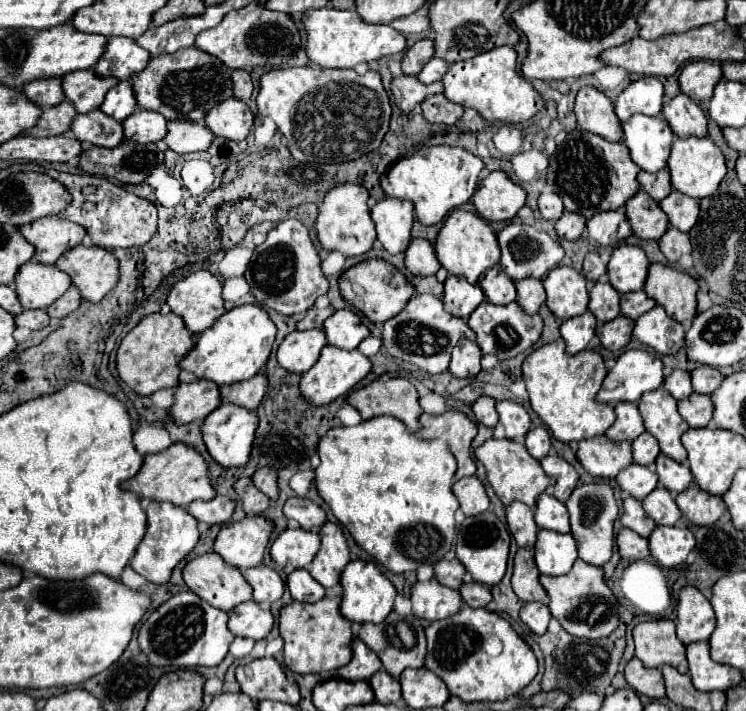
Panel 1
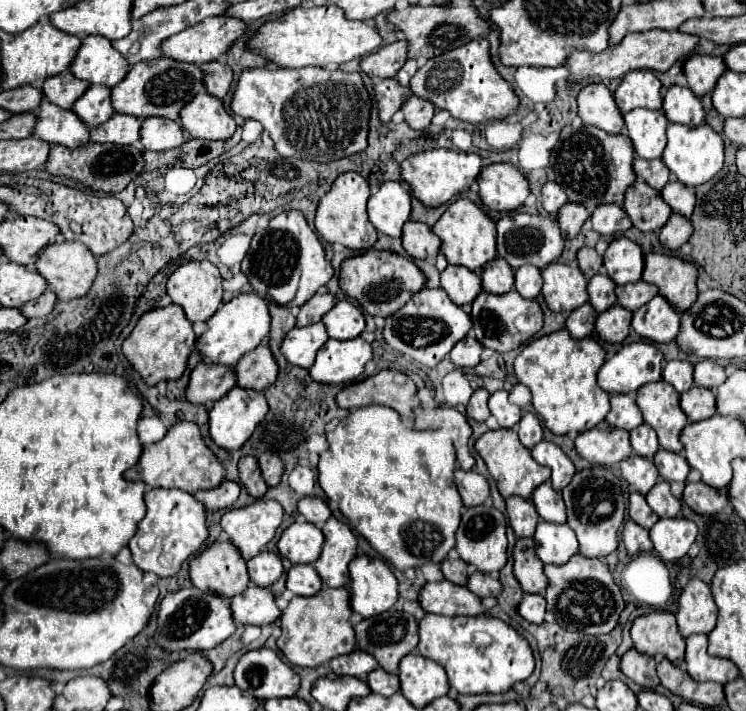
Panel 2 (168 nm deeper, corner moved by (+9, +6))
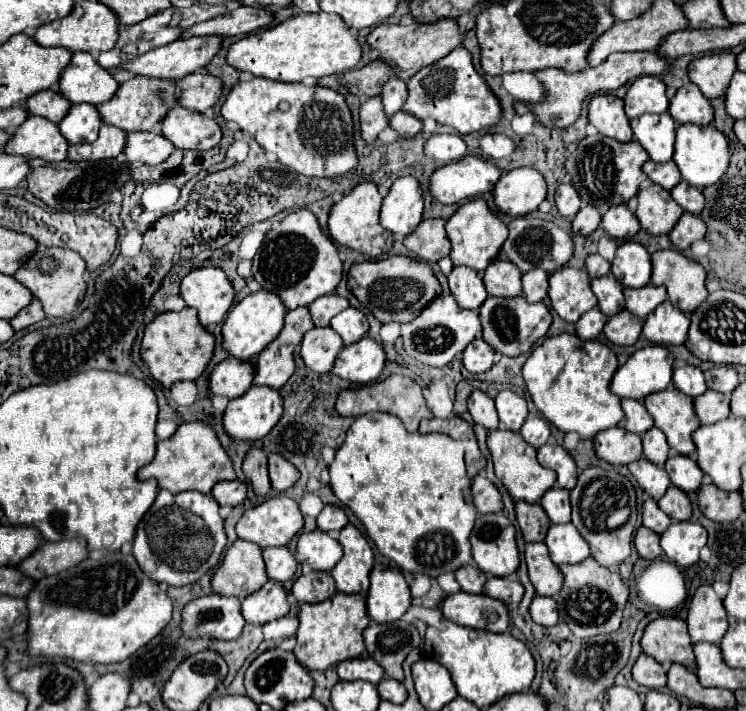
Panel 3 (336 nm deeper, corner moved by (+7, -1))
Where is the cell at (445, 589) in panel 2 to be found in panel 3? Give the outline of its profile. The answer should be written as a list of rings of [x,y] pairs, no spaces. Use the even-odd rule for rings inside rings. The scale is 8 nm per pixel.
[[[456,592],[446,596],[438,604],[438,608],[446,620],[466,628],[478,628],[488,632],[506,632],[510,628],[508,606],[484,594]]]

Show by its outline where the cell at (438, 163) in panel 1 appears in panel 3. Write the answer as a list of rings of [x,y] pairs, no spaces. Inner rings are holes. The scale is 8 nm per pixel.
[[[464,156],[460,162],[440,166],[430,176],[430,194],[442,204],[456,204],[476,194],[492,192],[500,170],[480,156]]]

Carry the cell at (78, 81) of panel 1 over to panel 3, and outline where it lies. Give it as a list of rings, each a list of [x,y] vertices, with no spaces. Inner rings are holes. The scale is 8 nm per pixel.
[[[58,90],[36,92],[26,102],[26,108],[28,108],[30,114],[44,116],[44,118],[48,118],[52,122],[60,122],[68,114],[70,106],[72,106],[72,102],[68,102],[68,98],[64,98]]]

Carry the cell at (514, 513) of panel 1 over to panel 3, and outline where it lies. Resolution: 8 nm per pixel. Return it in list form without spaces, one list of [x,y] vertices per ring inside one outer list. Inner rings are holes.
[[[522,500],[516,502],[516,520],[526,542],[542,542],[550,528],[548,516],[540,504],[528,504]]]

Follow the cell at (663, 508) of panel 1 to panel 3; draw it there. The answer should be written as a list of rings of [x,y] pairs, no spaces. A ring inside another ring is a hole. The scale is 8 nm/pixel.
[[[668,486],[666,494],[658,500],[658,506],[666,516],[670,516],[672,522],[688,520],[692,514],[692,504],[690,504],[688,496],[676,486]]]

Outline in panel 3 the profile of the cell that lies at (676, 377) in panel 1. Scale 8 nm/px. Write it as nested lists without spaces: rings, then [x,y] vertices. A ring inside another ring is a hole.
[[[696,366],[676,368],[672,374],[672,382],[680,392],[684,392],[686,396],[692,396],[692,398],[696,398],[708,390],[706,382],[704,382],[704,374]]]

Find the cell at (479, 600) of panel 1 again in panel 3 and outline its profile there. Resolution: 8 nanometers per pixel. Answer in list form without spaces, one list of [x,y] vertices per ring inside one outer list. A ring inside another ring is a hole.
[[[490,578],[484,584],[484,594],[490,598],[496,598],[500,602],[510,604],[510,608],[518,606],[518,602],[522,600],[524,588],[518,580],[508,580],[508,578]]]

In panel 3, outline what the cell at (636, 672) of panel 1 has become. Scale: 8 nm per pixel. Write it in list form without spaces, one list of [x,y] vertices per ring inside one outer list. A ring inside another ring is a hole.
[[[640,654],[634,668],[632,668],[632,678],[650,688],[650,690],[662,690],[666,686],[666,670],[662,664],[652,660],[648,654]]]

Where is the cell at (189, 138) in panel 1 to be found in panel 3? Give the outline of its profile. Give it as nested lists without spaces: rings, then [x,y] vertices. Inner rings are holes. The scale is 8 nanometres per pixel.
[[[132,132],[128,134],[126,142],[126,156],[128,160],[142,160],[150,166],[164,162],[172,152],[174,146],[164,138],[160,132]]]

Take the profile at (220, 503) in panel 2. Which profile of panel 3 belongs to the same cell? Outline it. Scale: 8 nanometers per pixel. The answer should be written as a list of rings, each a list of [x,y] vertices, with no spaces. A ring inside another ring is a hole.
[[[240,480],[220,482],[212,488],[212,496],[220,506],[238,506],[246,498],[246,484]]]

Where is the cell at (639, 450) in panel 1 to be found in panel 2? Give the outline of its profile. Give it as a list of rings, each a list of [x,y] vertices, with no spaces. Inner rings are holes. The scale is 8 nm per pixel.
[[[642,423],[634,431],[630,431],[630,439],[632,439],[632,449],[634,449],[636,455],[648,457],[648,459],[652,459],[656,455],[658,437],[656,437],[656,431],[650,425]]]

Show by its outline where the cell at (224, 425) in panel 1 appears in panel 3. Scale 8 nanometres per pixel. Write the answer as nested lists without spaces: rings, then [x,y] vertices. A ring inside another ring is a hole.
[[[252,386],[244,396],[230,400],[222,418],[224,432],[234,440],[262,440],[282,416],[282,396],[278,390]]]

